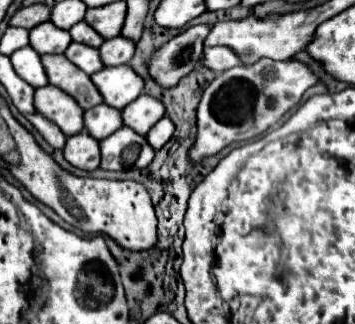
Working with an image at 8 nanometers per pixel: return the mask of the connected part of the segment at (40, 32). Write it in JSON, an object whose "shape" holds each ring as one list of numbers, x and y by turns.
{"shape":[[51,20,37,24,35,28,31,28,29,32,31,36,31,46,39,52,39,54,61,54,67,50,67,46,71,44,71,34,69,30,57,28,55,24,51,24]]}

